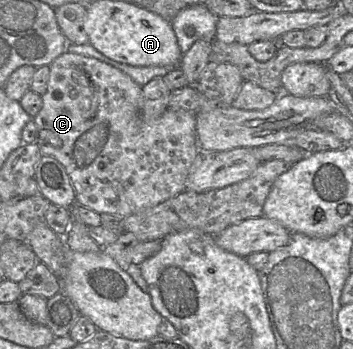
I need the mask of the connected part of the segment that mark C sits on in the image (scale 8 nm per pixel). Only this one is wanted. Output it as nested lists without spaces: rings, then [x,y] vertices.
[[[64,51],[49,65],[50,75],[47,90],[42,95],[42,108],[38,114],[32,117],[37,125],[39,145],[42,156],[51,156],[58,160],[66,169],[75,192],[75,201],[86,208],[99,214],[118,214],[126,217],[139,213],[145,209],[154,207],[184,191],[185,184],[200,150],[195,113],[187,110],[167,110],[154,122],[142,127],[139,110],[141,108],[142,86],[136,83],[130,76],[101,60],[73,52]]]

